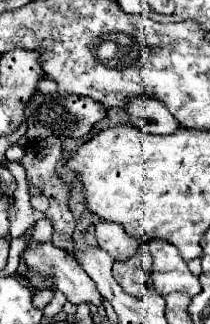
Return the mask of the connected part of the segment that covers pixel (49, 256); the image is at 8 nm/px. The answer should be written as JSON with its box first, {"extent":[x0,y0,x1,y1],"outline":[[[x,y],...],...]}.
{"extent":[24,238,102,306],"outline":[[[30,238],[30,246],[28,246],[28,250],[24,250],[24,256],[26,256],[26,266],[28,266],[28,276],[30,276],[28,288],[46,290],[46,288],[56,286],[66,296],[66,300],[70,304],[80,306],[80,304],[88,302],[88,304],[94,304],[94,306],[102,306],[102,296],[96,290],[96,284],[92,282],[92,278],[88,278],[88,274],[76,262],[76,258],[72,258],[68,252],[64,252],[60,248],[54,248],[50,242],[36,244]]]}

